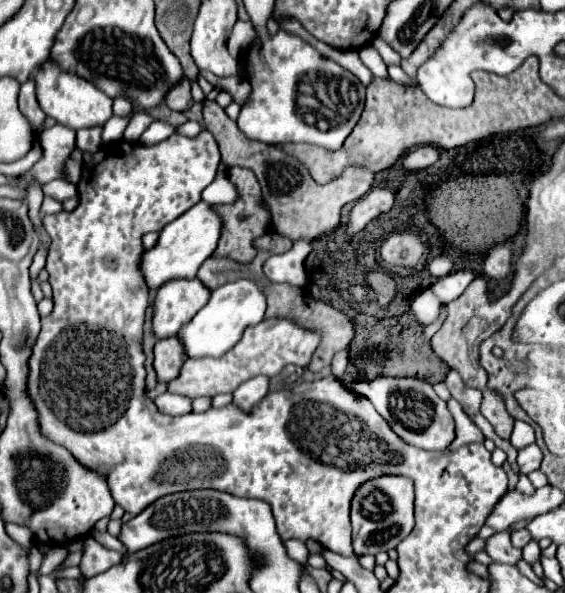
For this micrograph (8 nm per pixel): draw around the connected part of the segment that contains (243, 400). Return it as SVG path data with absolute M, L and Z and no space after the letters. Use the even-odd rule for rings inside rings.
M256 376L236 388L236 392L232 394L232 402L242 410L250 410L256 402L260 402L266 396L266 392L268 392L268 378Z

